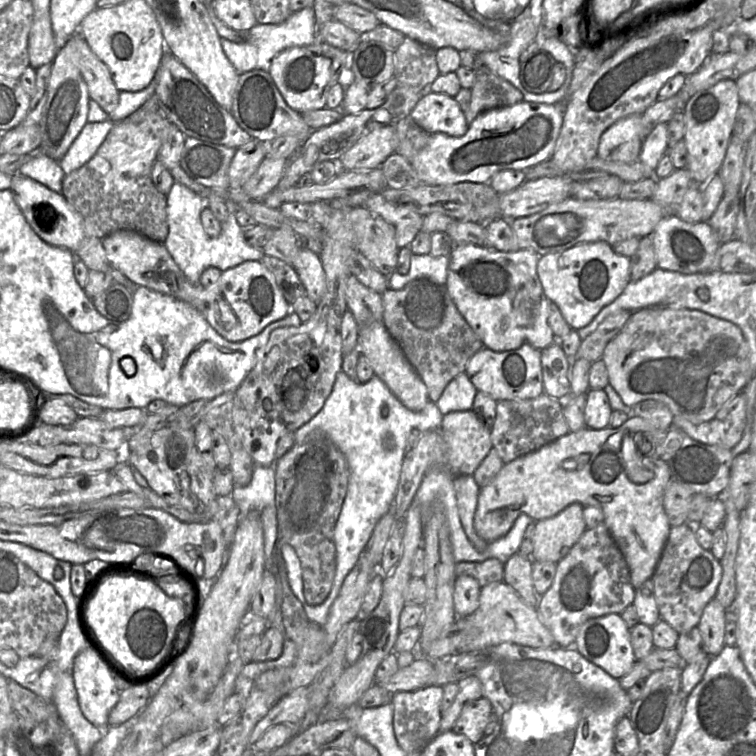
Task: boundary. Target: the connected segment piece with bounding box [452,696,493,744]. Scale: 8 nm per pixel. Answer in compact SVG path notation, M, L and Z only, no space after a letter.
M482 696L463 707L452 731L464 735L474 744L485 736L484 729L492 711L492 704Z

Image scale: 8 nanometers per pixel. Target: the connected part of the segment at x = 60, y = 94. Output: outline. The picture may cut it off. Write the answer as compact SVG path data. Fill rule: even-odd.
M66 43L58 48L51 64L47 99L40 120L41 143L39 150L49 158L59 161L67 153L87 122L89 93L79 67L69 56Z

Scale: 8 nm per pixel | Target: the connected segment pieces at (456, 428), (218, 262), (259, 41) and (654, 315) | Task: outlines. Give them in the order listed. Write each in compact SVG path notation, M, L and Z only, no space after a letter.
M468 410L445 414L440 431L448 446L447 466L451 473L473 475L492 448L490 428Z
M175 182L167 194L166 200L169 232L163 245L192 284L200 284L201 274L209 267L225 271L248 260L261 261L263 252L245 241L244 229L237 222L235 215L238 205L233 203L231 199L226 199L229 215L221 225L220 235L215 238L206 234L201 223L201 212L205 206L205 198L187 186Z
M306 7L292 14L280 24L257 23L247 32L244 42L233 42L221 39L223 51L234 68L241 74L258 69L268 71L272 59L287 48L295 46L310 46L318 40L318 29L315 21L315 10Z
M651 307L632 312L622 330L606 345L601 360L606 367L608 384L626 406L657 400L668 406L673 416L695 424L711 420L753 377L749 345L740 328L698 310Z

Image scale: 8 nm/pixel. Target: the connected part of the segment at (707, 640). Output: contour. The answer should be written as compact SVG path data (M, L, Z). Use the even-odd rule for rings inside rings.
M714 598L704 608L697 625L703 647L709 656L718 655L724 648L726 609Z

